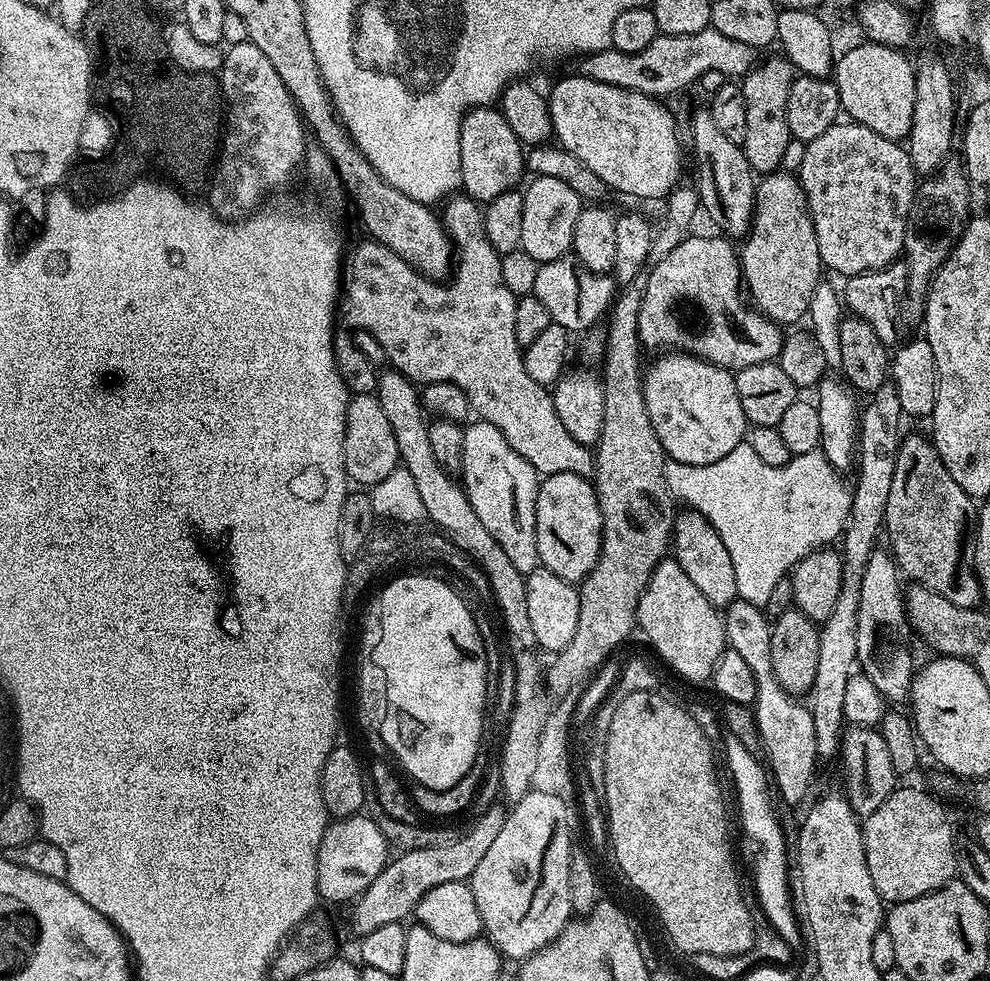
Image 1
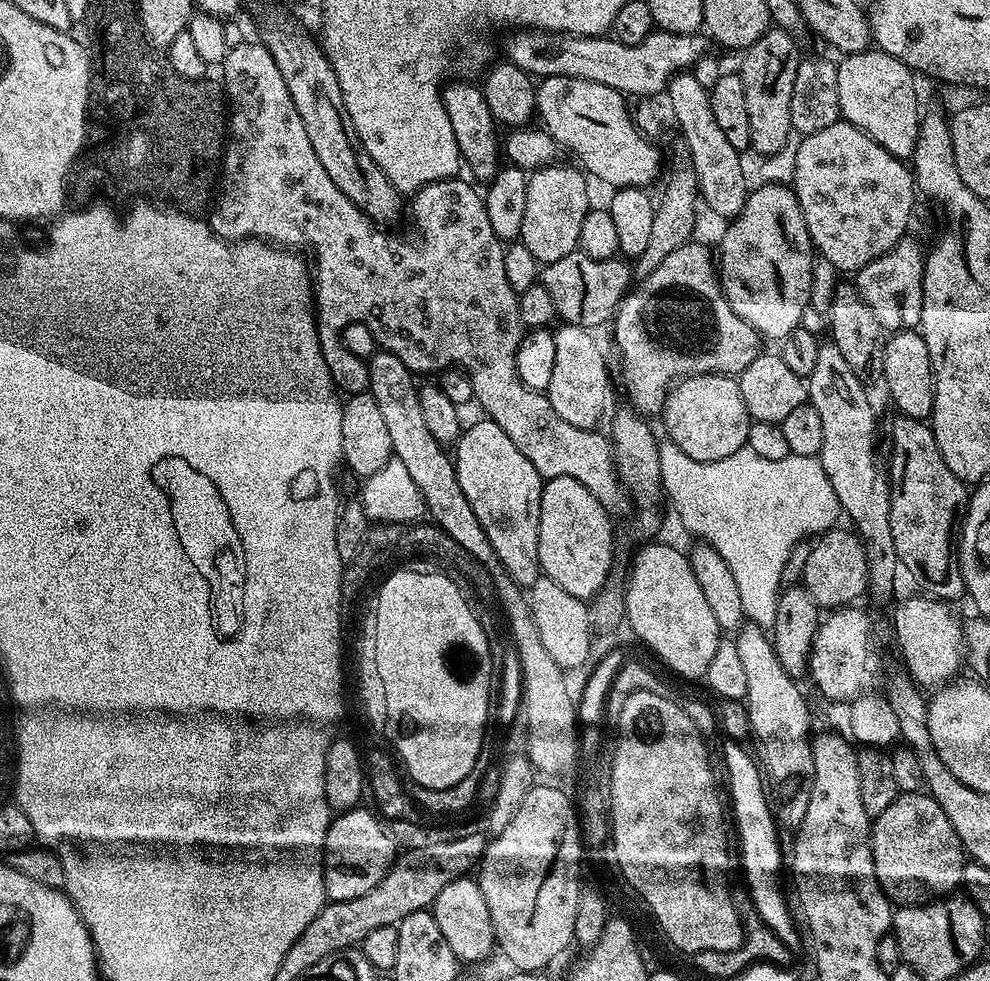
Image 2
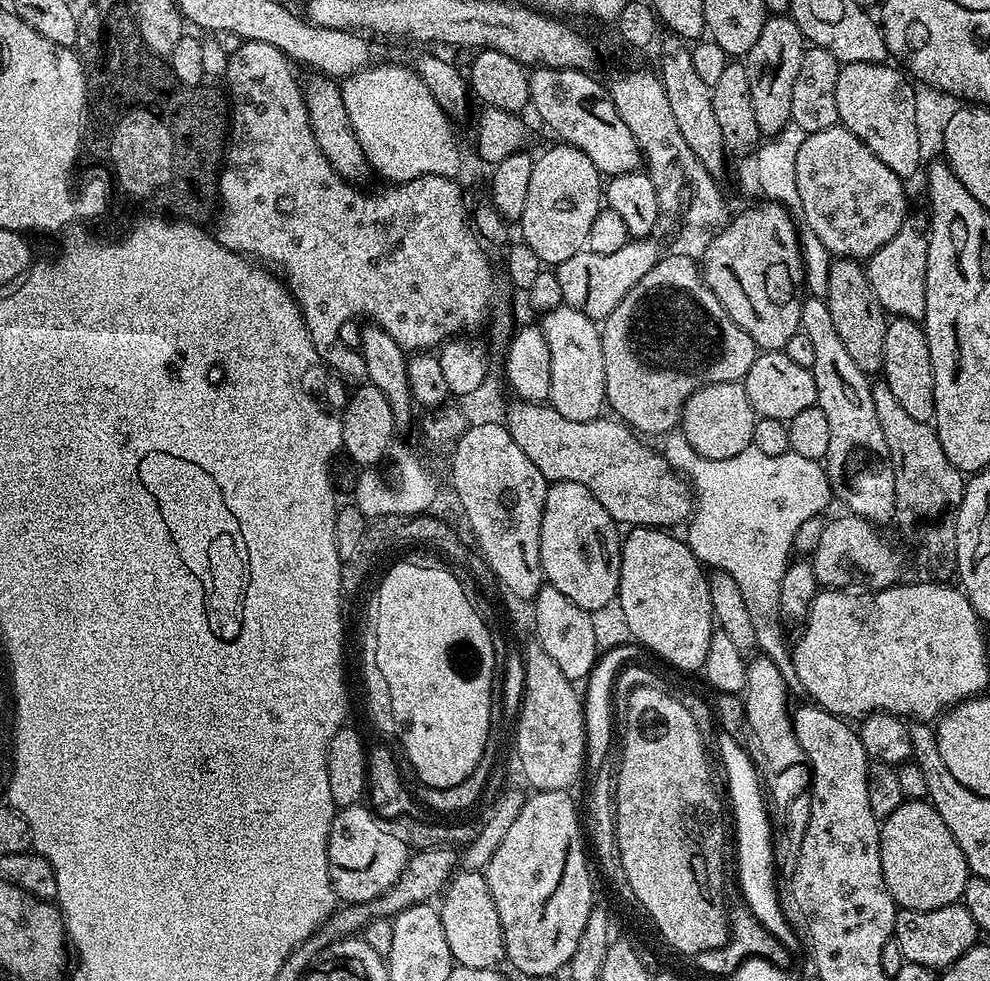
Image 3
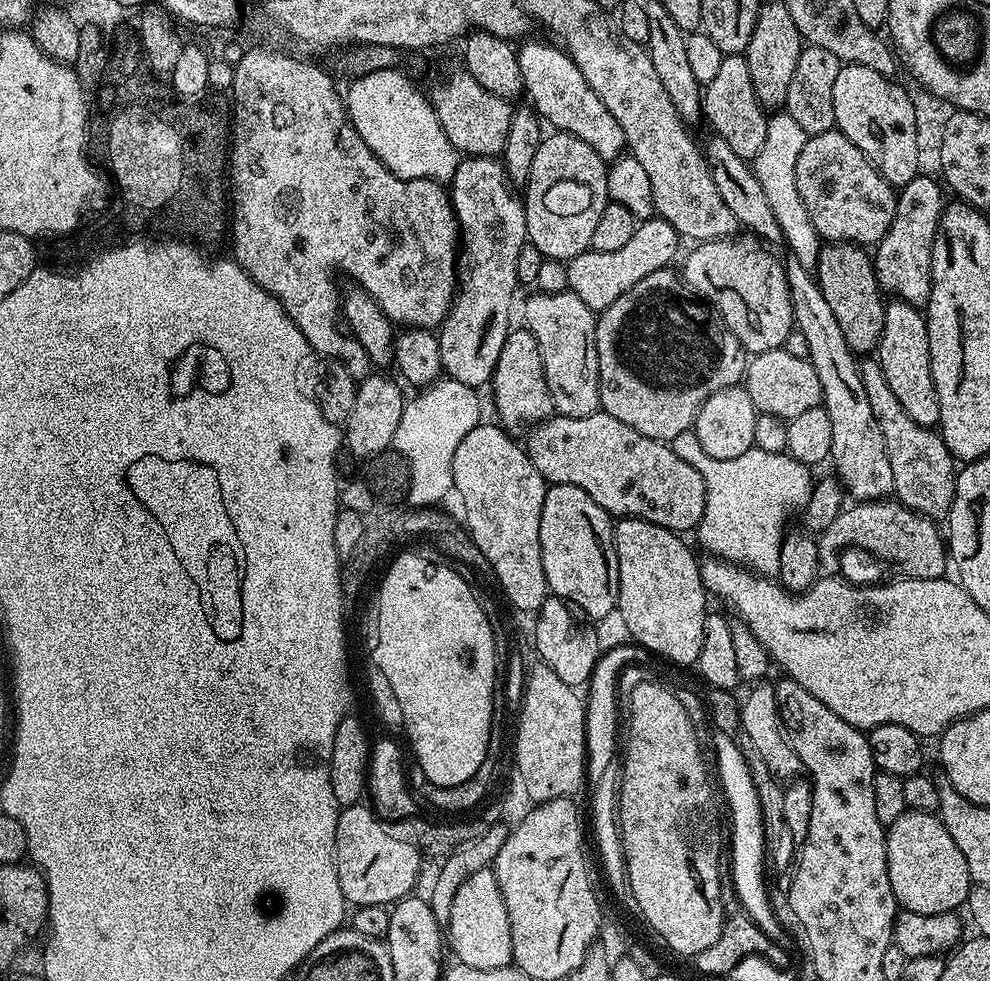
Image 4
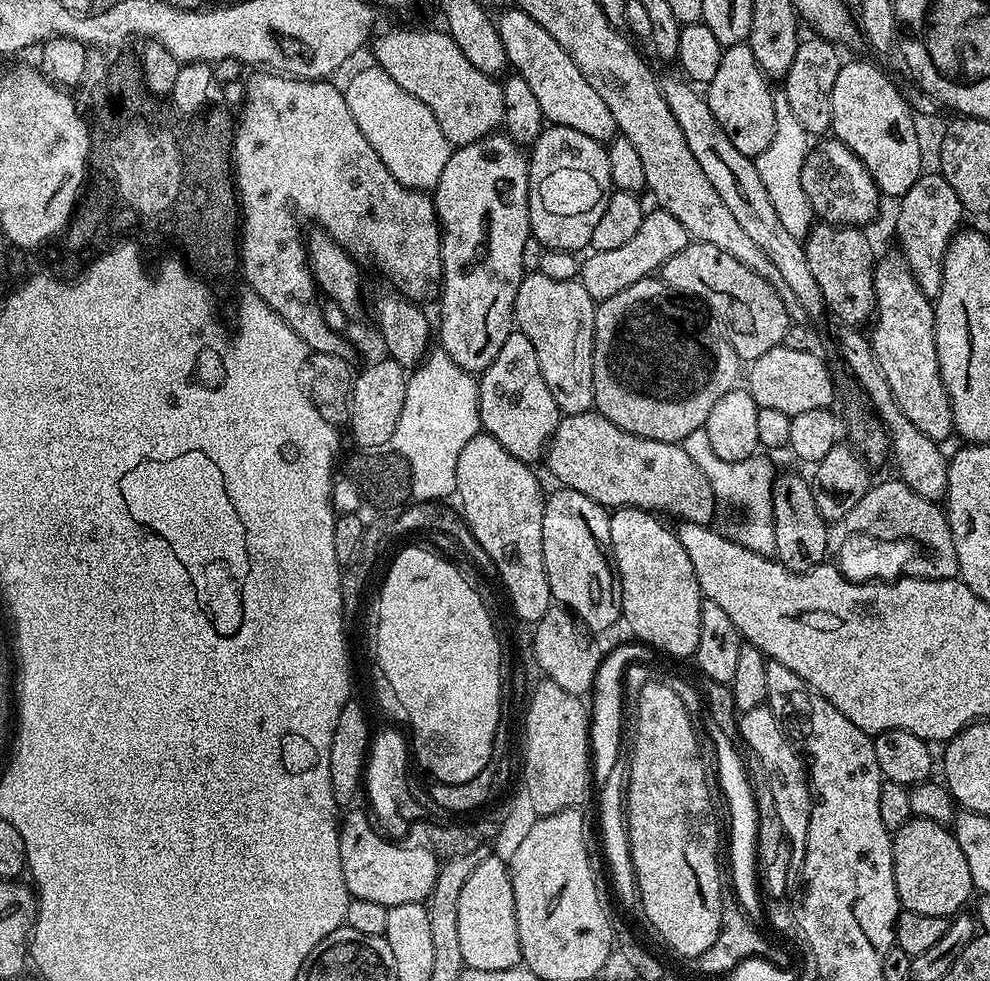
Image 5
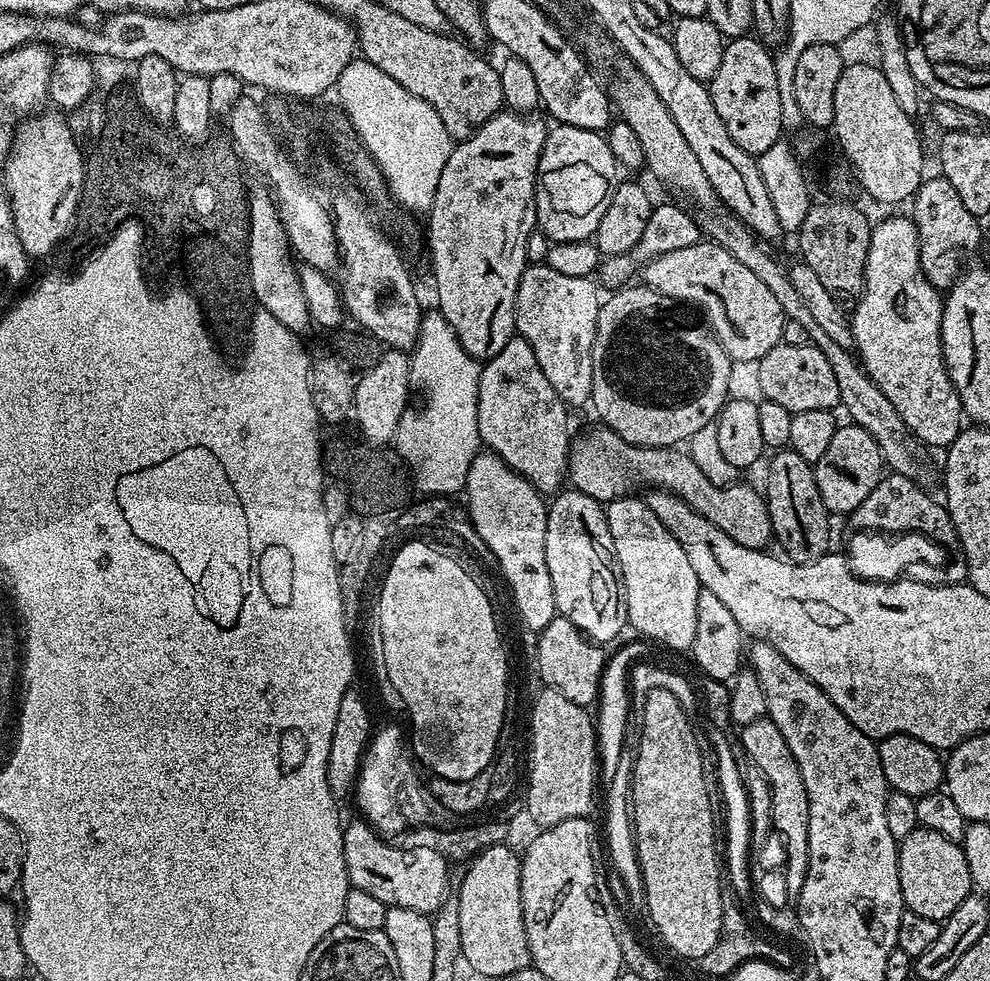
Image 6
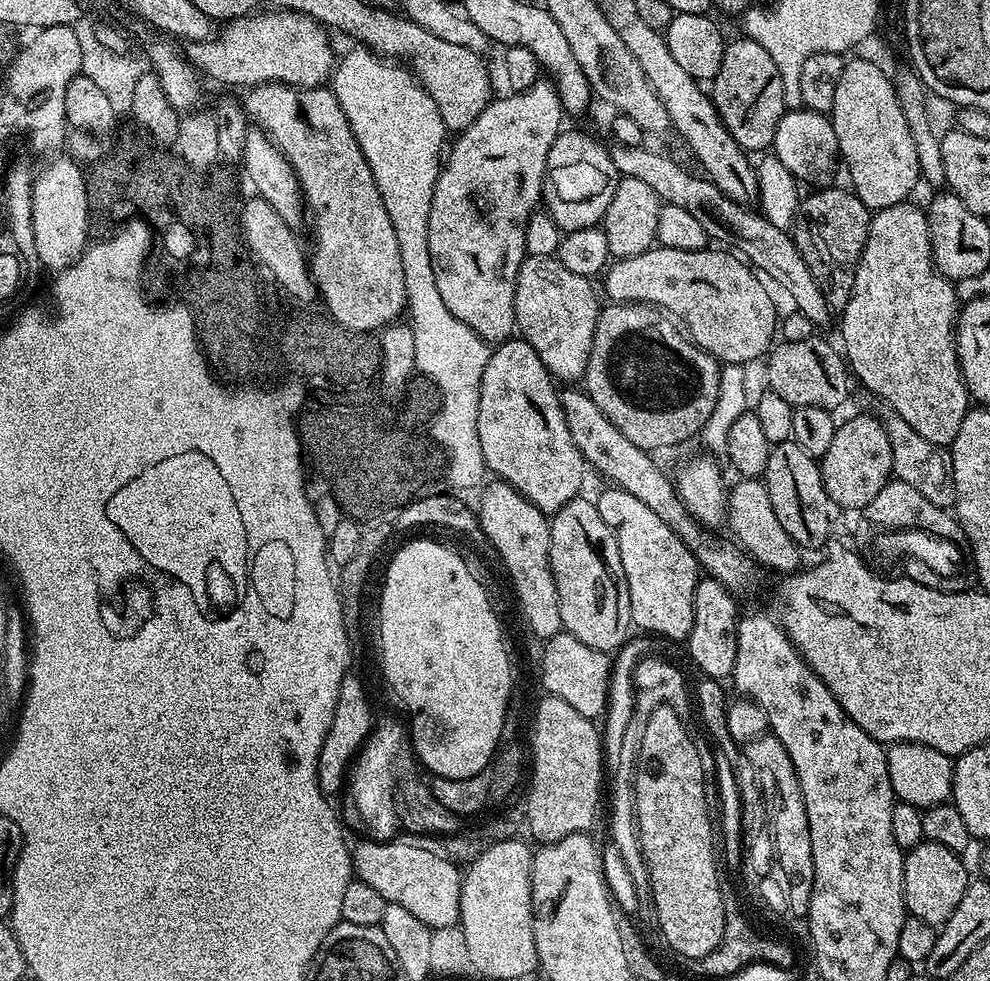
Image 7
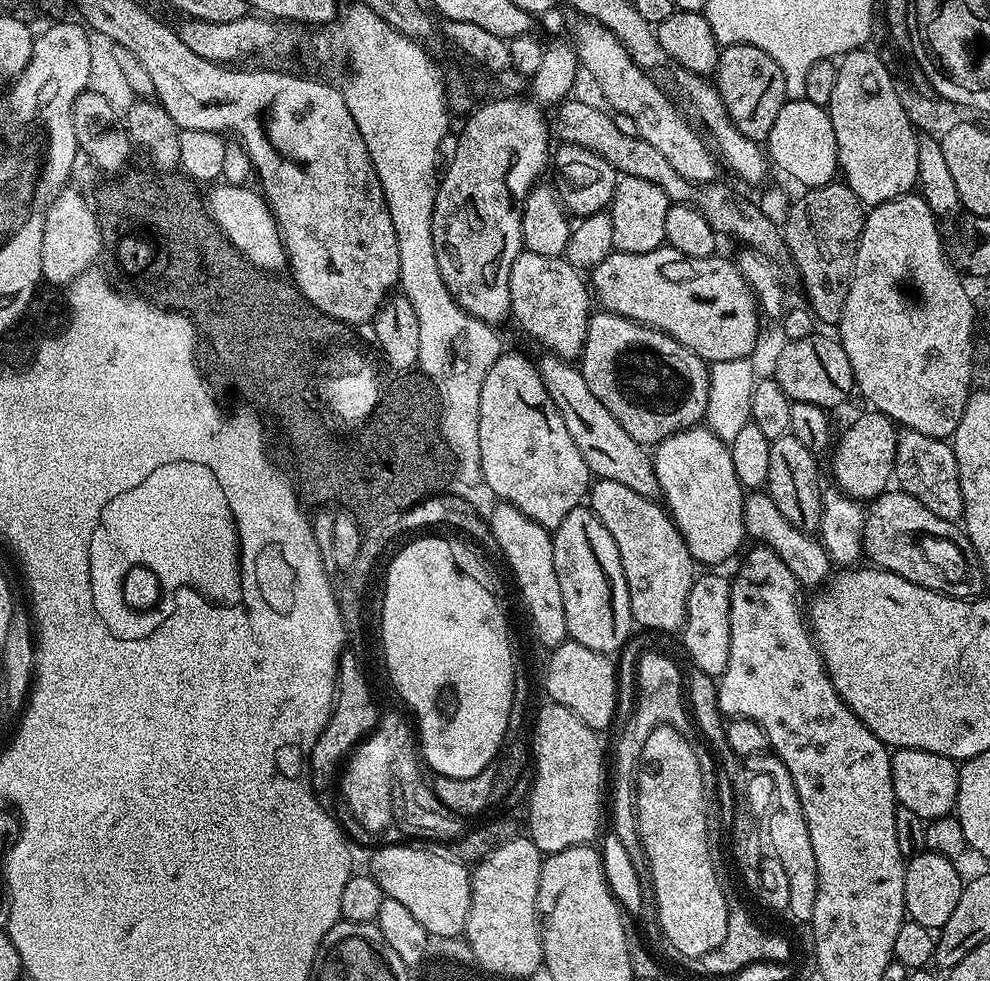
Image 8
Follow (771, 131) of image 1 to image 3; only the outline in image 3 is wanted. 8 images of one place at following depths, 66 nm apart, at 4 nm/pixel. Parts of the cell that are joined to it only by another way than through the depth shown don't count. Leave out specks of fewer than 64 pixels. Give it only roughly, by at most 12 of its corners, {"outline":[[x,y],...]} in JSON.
{"outline":[[772,14],[743,57],[761,137],[792,123],[805,51],[792,17]]}

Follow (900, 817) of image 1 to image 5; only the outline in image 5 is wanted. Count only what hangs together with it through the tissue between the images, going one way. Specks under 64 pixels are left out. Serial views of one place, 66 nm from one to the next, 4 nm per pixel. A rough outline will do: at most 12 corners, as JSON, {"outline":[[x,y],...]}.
{"outline":[[945,825],[892,837],[903,911],[952,918],[974,885]]}

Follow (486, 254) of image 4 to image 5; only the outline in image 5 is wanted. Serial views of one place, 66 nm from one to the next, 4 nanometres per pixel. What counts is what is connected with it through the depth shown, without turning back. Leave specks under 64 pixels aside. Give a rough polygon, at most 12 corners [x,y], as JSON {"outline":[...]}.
{"outline":[[456,148],[434,189],[438,344],[465,372],[514,330],[528,156]]}

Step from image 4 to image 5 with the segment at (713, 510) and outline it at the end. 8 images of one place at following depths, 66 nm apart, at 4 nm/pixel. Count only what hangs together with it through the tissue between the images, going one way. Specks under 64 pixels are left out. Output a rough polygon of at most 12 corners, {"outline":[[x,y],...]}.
{"outline":[[707,431],[686,434],[686,454],[717,501],[744,515],[735,540],[776,550],[772,485],[777,469],[757,454],[726,462]]}

